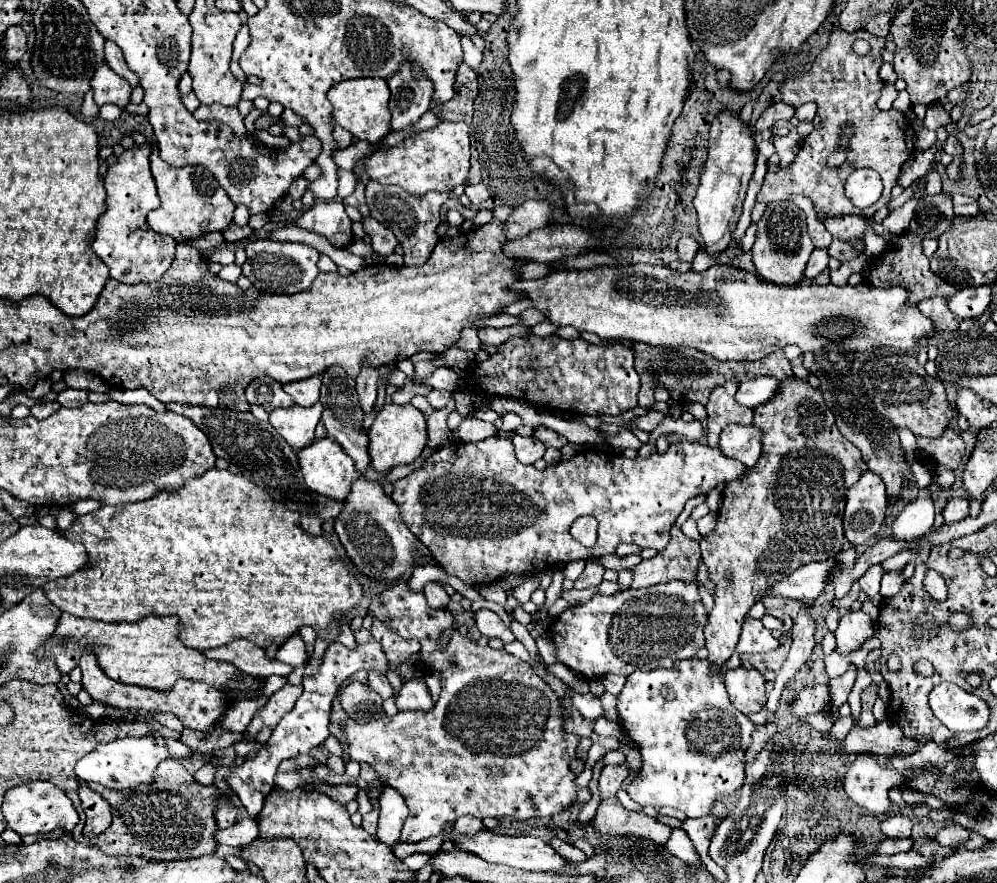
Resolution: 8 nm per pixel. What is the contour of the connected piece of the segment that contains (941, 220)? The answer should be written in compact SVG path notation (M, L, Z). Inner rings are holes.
M949 193L927 195L917 203L909 231L923 239L939 239L939 235L943 235L943 231L951 227L953 219L953 199Z

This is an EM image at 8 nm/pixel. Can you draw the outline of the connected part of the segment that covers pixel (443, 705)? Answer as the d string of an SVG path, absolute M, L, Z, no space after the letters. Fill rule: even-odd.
M399 581L395 585L389 585L385 587L379 595L375 595L369 603L369 615L371 617L377 617L381 623L385 623L393 633L397 633L399 637L403 639L417 639L421 643L421 651L415 655L415 663L419 663L419 667L423 667L427 673L439 673L441 677L441 697L439 701L435 703L435 707L431 711L411 711L411 713L397 713L393 717L383 717L379 721L371 721L371 723L365 723L365 725L359 725L359 723L353 723L353 721L347 721L343 725L343 731L345 731L345 737L347 737L347 743L349 743L349 755L353 761L359 761L359 763L369 763L377 773L379 773L379 779L383 785L389 785L393 789L397 789L407 807L409 807L409 817L401 829L401 841L405 843L417 843L417 841L423 841L423 839L429 839L429 837L435 837L443 831L443 825L445 821L455 821L457 817L461 815L473 815L477 819L485 819L485 817L499 817L499 815L509 815L513 819L519 819L519 821L527 821L531 817L551 817L551 815L557 815L561 813L563 809L571 807L573 801L577 799L577 789L579 785L575 783L575 773L571 771L569 763L575 759L575 751L577 751L577 745L579 745L579 737L577 735L571 735L567 731L563 731L563 709L561 709L561 699L557 697L557 693L535 673L535 669L521 661L519 657L507 653L505 649L491 649L491 647L479 647L477 641L473 641L469 635L461 635L457 629L449 641L449 647L447 649L439 649L437 647L437 639L439 639L439 633L453 627L453 613L447 611L447 609L433 609L427 605L427 599L425 599L425 593L423 591L413 591L409 587L407 581Z

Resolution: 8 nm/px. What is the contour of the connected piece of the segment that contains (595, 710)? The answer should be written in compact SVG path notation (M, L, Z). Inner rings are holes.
M573 693L571 699L573 699L573 705L577 707L577 711L579 711L585 719L591 719L591 721L593 721L593 719L597 719L597 717L601 717L601 715L605 713L599 697L593 695L593 693L587 693L587 695Z

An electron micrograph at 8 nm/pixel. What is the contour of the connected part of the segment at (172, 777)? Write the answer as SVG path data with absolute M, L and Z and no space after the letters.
M161 763L151 787L139 787L133 791L109 789L109 795L103 795L113 811L109 829L93 839L85 835L75 839L97 845L107 855L141 855L145 859L203 857L213 853L217 845L213 839L213 833L217 831L213 817L217 795L221 793L213 785L199 785L185 767L179 767L179 763Z

